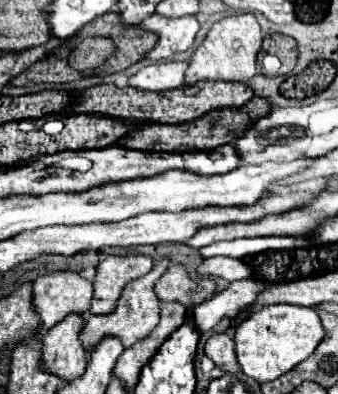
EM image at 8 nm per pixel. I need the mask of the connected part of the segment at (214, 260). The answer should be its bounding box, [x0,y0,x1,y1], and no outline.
[197,257,251,281]

